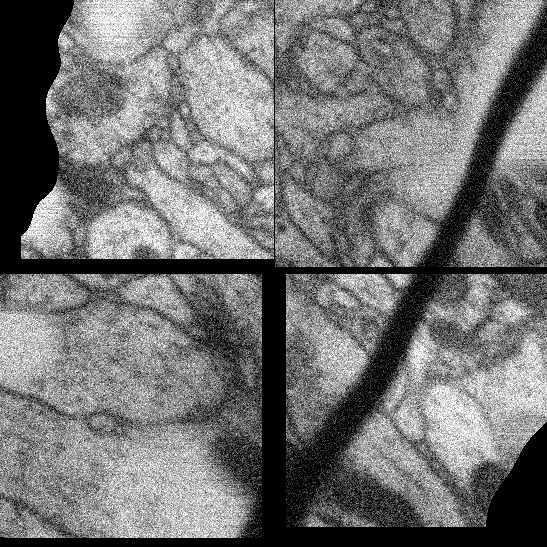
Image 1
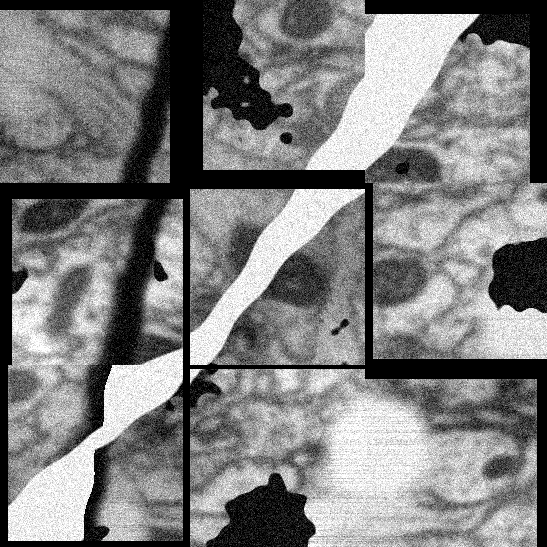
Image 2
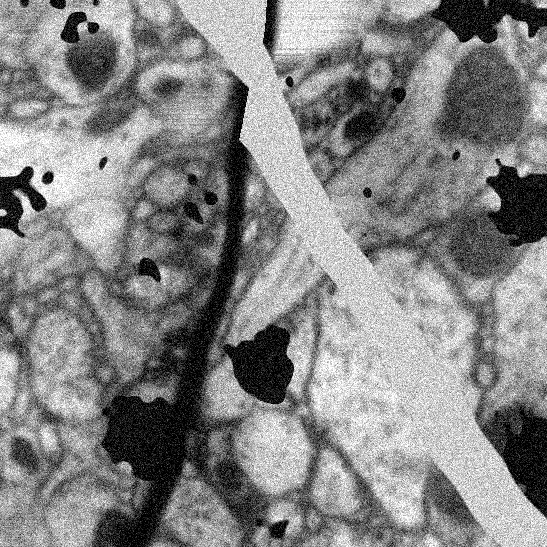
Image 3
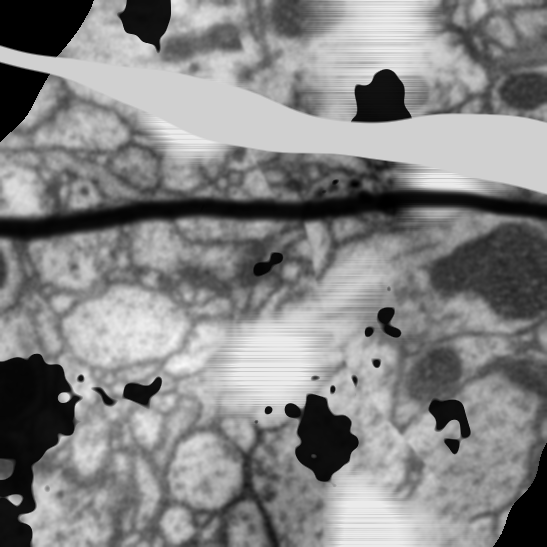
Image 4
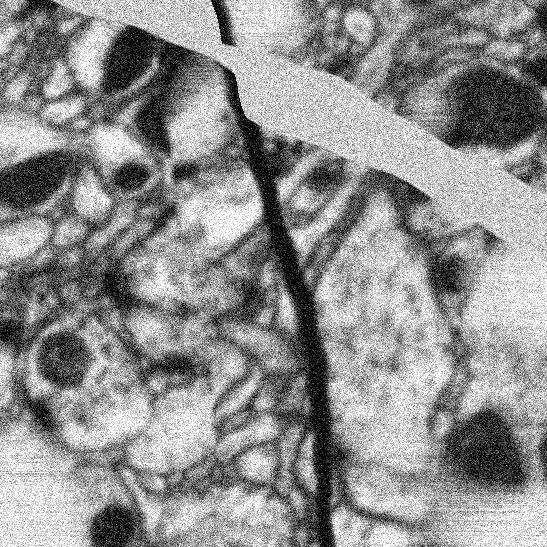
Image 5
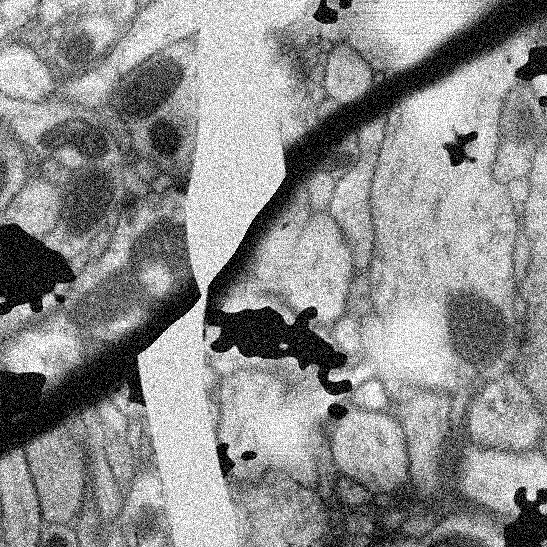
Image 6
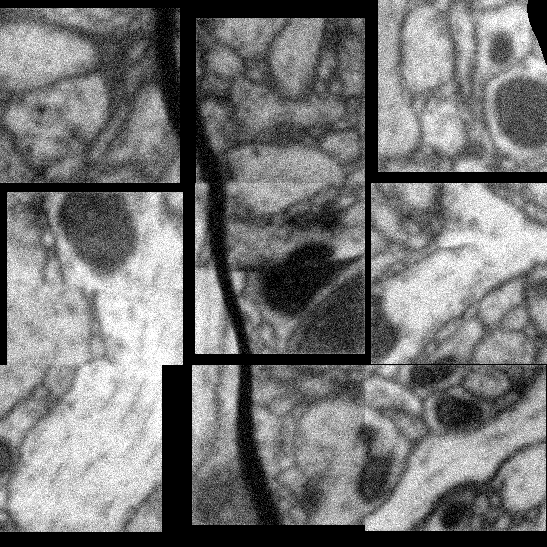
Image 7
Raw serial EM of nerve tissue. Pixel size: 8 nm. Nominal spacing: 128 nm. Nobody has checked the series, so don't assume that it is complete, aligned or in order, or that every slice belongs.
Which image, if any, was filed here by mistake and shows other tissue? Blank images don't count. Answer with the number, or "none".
2

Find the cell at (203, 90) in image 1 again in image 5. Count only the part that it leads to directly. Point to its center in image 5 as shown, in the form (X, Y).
(195, 417)

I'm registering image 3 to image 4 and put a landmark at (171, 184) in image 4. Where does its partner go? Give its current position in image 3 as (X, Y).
(92, 233)

